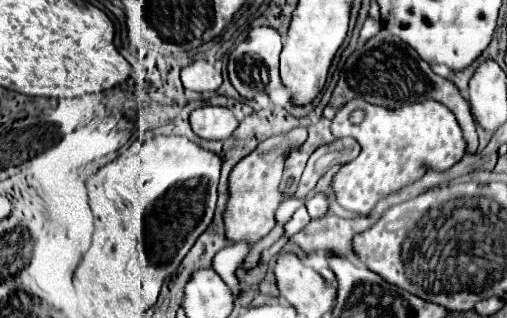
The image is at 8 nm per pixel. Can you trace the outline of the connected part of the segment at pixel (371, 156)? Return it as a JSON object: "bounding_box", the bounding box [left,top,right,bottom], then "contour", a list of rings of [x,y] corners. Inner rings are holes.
{"bounding_box":[330,100,468,216],"contour":[[[350,100],[332,118],[330,132],[334,134],[334,138],[352,136],[362,146],[360,156],[344,164],[332,178],[336,202],[344,210],[358,216],[368,216],[382,198],[422,178],[422,164],[430,164],[436,170],[448,170],[468,154],[466,140],[454,112],[436,100],[406,104],[396,110],[374,106],[366,100]],[[356,108],[366,112],[366,118],[360,126],[352,126],[348,120],[350,112]]]}

